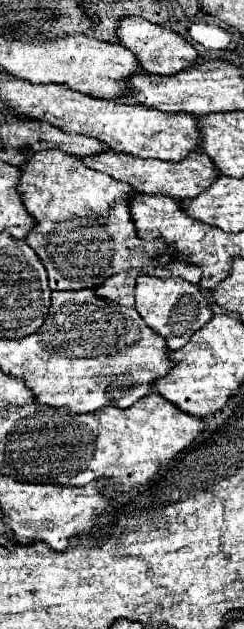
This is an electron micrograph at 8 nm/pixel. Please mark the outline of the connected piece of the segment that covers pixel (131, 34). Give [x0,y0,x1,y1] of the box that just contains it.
[116,17,198,75]

